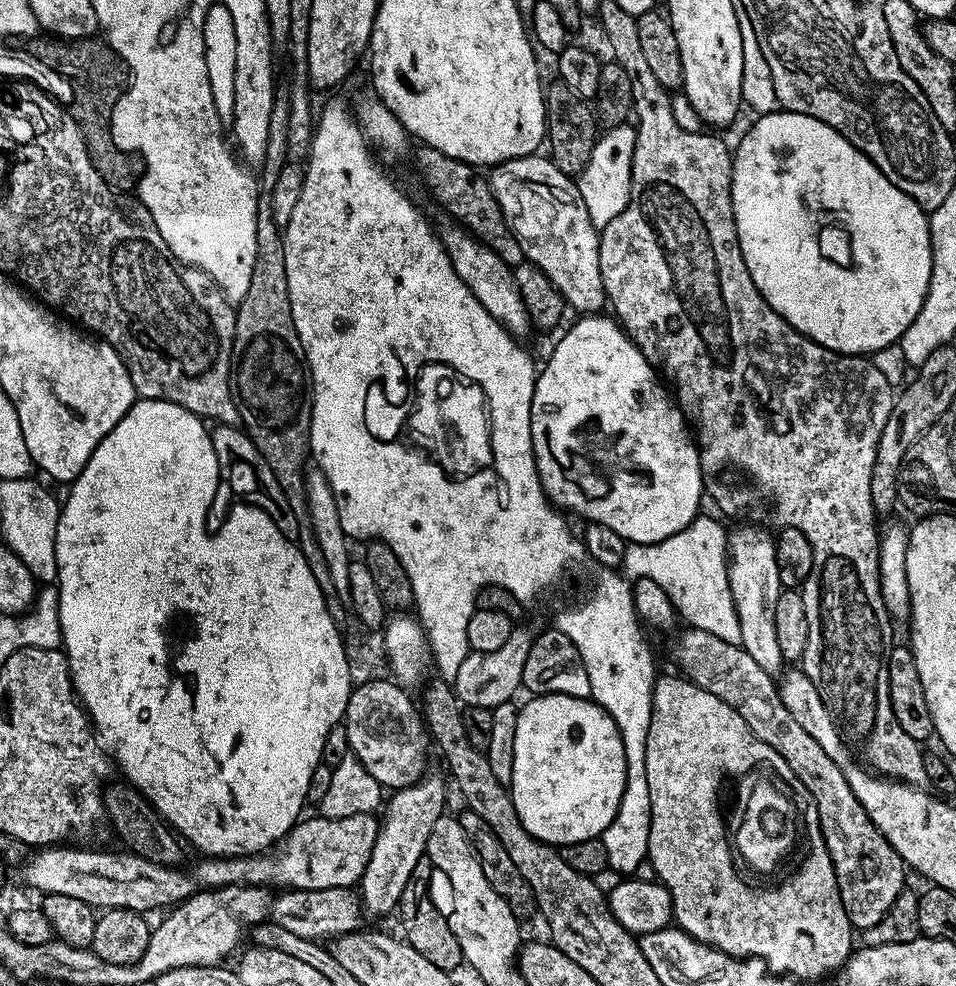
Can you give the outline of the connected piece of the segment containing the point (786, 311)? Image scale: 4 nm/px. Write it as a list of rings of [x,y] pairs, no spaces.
[[[783,110],[766,113],[754,120],[756,121],[753,122],[752,129],[741,138],[740,145],[735,145],[732,158],[732,205],[734,206],[734,218],[736,219],[736,233],[738,234],[738,242],[742,250],[742,258],[746,262],[746,270],[750,270],[750,278],[754,278],[754,286],[758,286],[762,298],[766,298],[768,305],[787,324],[794,326],[794,330],[798,330],[804,336],[810,337],[814,342],[818,342],[830,350],[849,354],[872,354],[868,352],[880,352],[883,348],[890,347],[891,344],[893,347],[899,341],[900,335],[908,329],[910,322],[914,322],[914,318],[918,318],[918,310],[922,310],[924,299],[930,286],[930,274],[932,273],[932,225],[929,213],[920,208],[918,202],[914,202],[914,198],[902,194],[902,190],[898,190],[898,186],[894,186],[894,182],[890,182],[890,178],[886,178],[886,174],[882,174],[882,170],[878,170],[878,166],[874,166],[874,162],[870,162],[870,158],[862,155],[846,137],[838,134],[838,130],[826,126],[826,122],[818,122],[818,118],[810,118],[806,114],[785,112]]]

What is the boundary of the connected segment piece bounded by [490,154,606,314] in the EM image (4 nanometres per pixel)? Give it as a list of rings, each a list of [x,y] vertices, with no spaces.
[[[533,154],[519,156],[491,169],[490,183],[492,193],[504,215],[504,221],[510,225],[512,235],[520,241],[525,261],[537,264],[550,278],[554,287],[563,294],[565,305],[569,309],[577,308],[580,314],[596,314],[605,307],[606,295],[600,273],[600,232],[590,222],[586,202],[582,202],[580,185],[562,170],[547,155]]]

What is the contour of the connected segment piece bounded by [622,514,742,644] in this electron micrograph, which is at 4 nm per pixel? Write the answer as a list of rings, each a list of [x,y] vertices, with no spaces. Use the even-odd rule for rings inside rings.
[[[697,515],[684,529],[670,538],[657,544],[633,544],[622,557],[622,568],[629,572],[632,578],[650,578],[666,590],[672,599],[672,607],[682,614],[685,625],[706,630],[706,634],[714,634],[714,638],[722,638],[722,642],[739,644],[742,630],[738,626],[738,614],[734,606],[734,598],[728,581],[728,541],[729,533],[712,516]]]

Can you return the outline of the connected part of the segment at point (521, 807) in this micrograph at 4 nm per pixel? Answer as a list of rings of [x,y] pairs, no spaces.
[[[550,694],[549,696],[533,695],[518,711],[518,730],[514,730],[514,774],[510,791],[514,810],[518,810],[518,818],[522,818],[522,826],[530,830],[534,838],[538,838],[543,844],[563,846],[582,842],[583,840],[595,840],[603,837],[606,826],[614,822],[614,814],[618,814],[618,806],[622,802],[622,790],[626,790],[626,750],[622,748],[622,738],[618,726],[610,718],[610,714],[596,705],[596,701],[589,698],[579,700],[566,694]]]

